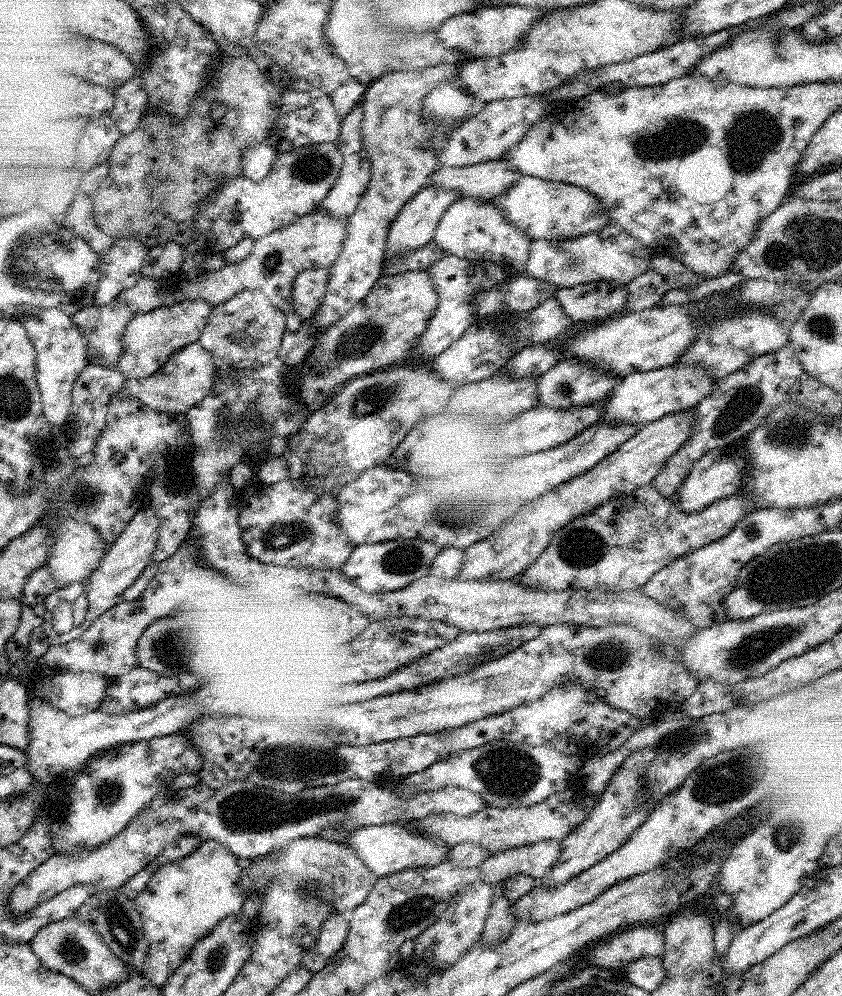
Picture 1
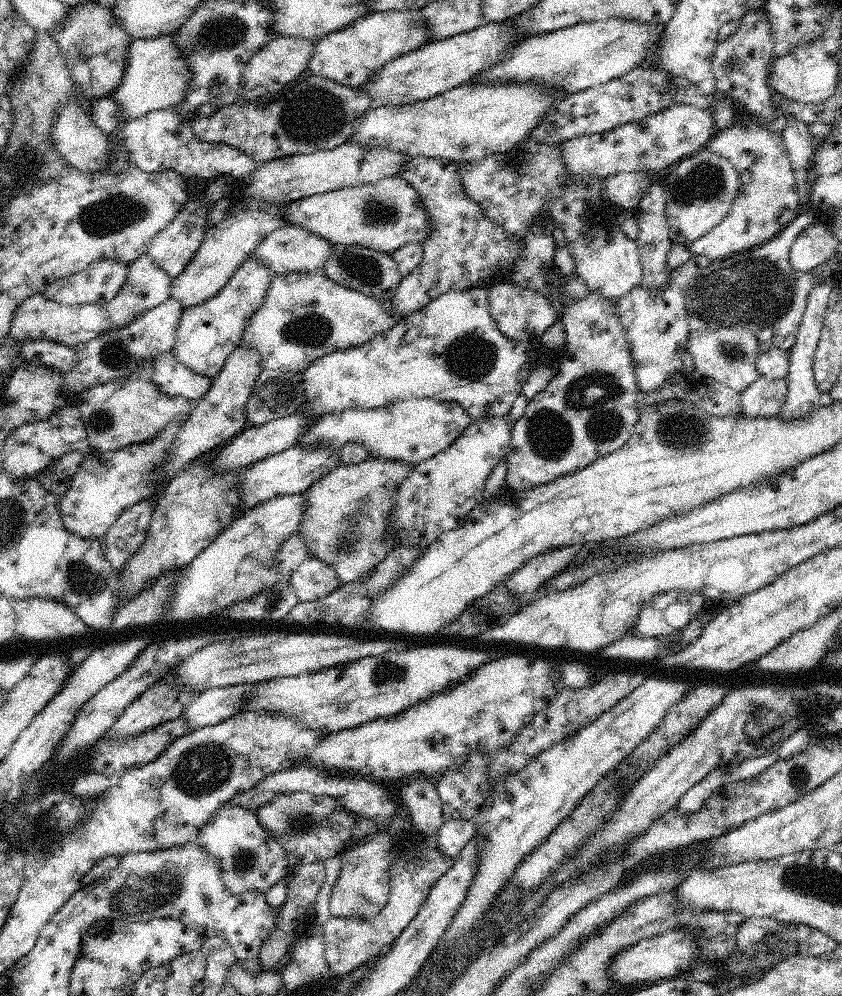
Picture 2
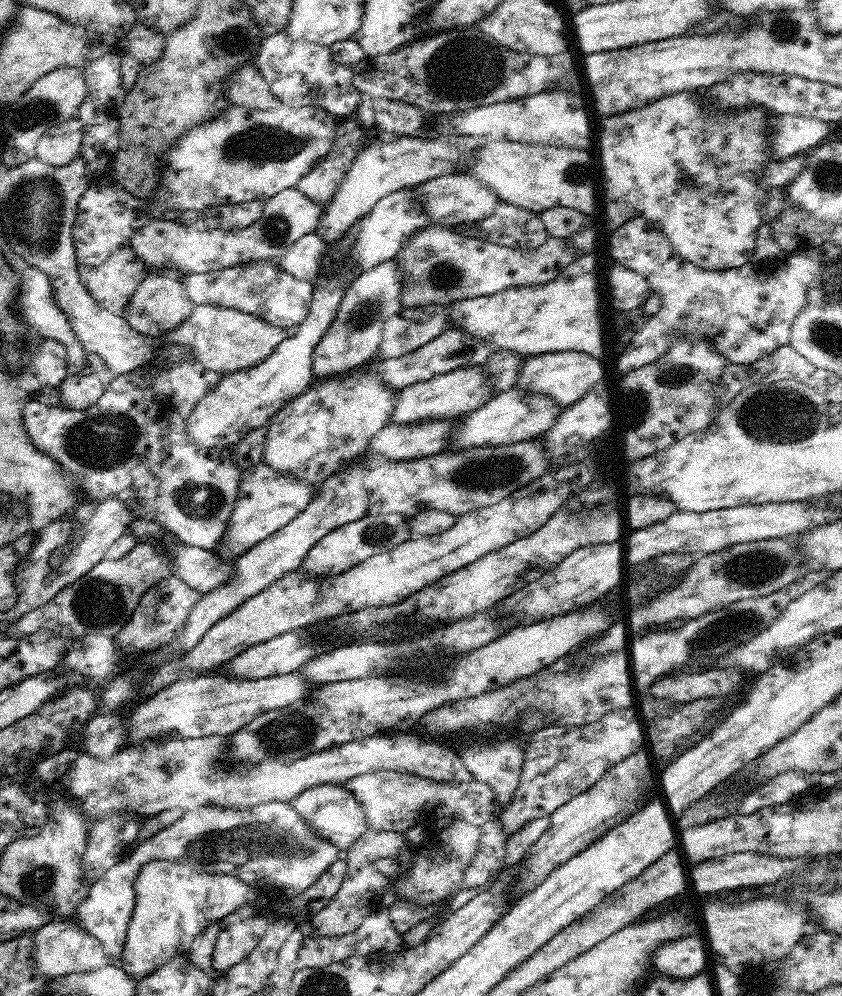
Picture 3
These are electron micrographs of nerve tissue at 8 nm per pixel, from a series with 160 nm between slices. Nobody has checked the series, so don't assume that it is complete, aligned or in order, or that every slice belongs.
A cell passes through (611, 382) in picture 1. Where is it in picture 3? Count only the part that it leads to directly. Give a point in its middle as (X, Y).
(566, 377)

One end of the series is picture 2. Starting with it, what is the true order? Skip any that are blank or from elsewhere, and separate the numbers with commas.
2, 3, 1

